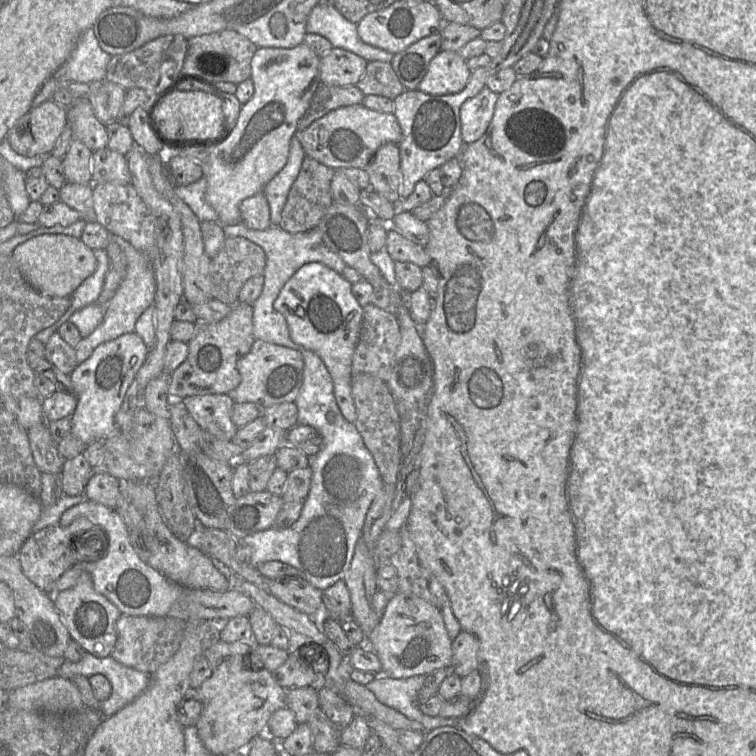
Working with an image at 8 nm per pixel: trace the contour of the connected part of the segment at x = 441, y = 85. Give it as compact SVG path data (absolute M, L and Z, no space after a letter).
M439 51L430 61L417 90L434 96L462 91L471 75L466 61L457 52Z

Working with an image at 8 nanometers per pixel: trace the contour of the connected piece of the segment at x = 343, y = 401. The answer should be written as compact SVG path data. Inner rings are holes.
M308 263L285 283L273 306L286 318L292 341L315 352L324 361L333 381L338 407L344 418L354 423L352 358L360 334L363 307L352 293L352 284L324 264Z

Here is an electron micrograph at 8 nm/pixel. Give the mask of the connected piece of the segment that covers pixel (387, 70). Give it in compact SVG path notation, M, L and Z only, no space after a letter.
M381 61L367 63L365 73L356 87L364 96L378 95L391 100L405 91L391 64Z

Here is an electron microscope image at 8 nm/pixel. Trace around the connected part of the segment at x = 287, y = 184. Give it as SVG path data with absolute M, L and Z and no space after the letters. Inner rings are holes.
M294 135L290 142L287 163L263 189L263 194L269 204L271 225L279 225L289 190L299 174L305 157L306 154L302 148L298 135Z

